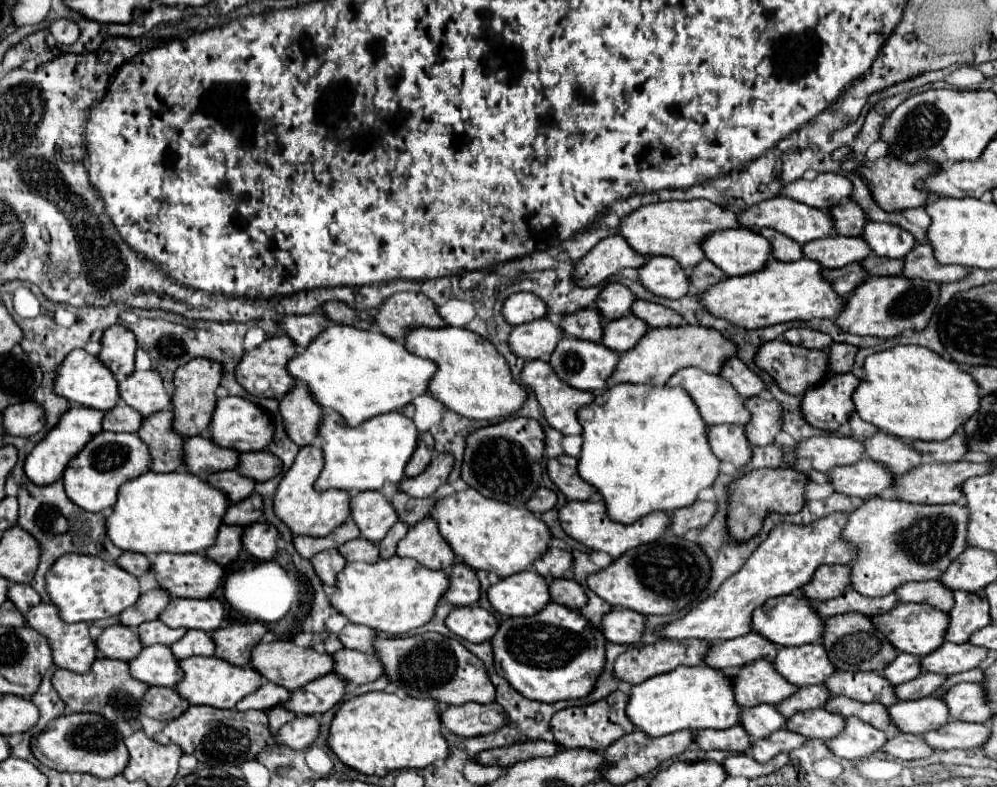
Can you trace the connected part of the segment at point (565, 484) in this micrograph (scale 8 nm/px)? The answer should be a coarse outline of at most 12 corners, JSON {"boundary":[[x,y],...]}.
{"boundary":[[577,457],[547,461],[551,481],[567,499],[595,499],[595,489],[579,479]]}

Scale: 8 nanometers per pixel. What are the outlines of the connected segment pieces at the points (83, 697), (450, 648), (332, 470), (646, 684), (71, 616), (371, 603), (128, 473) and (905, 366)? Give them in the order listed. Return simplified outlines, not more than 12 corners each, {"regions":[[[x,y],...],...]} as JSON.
{"regions":[[[97,657],[85,675],[57,669],[73,713],[137,721],[149,685],[129,663]],[[439,633],[375,639],[413,697],[493,703],[479,657]],[[325,411],[317,489],[399,483],[419,431],[403,413],[349,427]],[[677,667],[635,685],[627,717],[649,737],[735,727],[731,675]],[[63,555],[47,573],[67,623],[119,615],[137,577],[95,555]],[[393,555],[347,563],[331,605],[387,635],[423,627],[449,575]],[[101,431],[71,459],[63,483],[87,511],[117,503],[151,471],[137,433]],[[935,351],[865,359],[861,419],[943,441],[979,411],[977,381]]]}

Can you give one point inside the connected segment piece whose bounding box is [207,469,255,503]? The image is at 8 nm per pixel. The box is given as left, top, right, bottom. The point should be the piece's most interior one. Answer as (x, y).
(238, 487)

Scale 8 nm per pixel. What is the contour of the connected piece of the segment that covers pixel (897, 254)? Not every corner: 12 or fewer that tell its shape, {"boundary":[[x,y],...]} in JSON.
{"boundary":[[867,223],[863,239],[875,255],[903,259],[917,245],[891,223]]}

